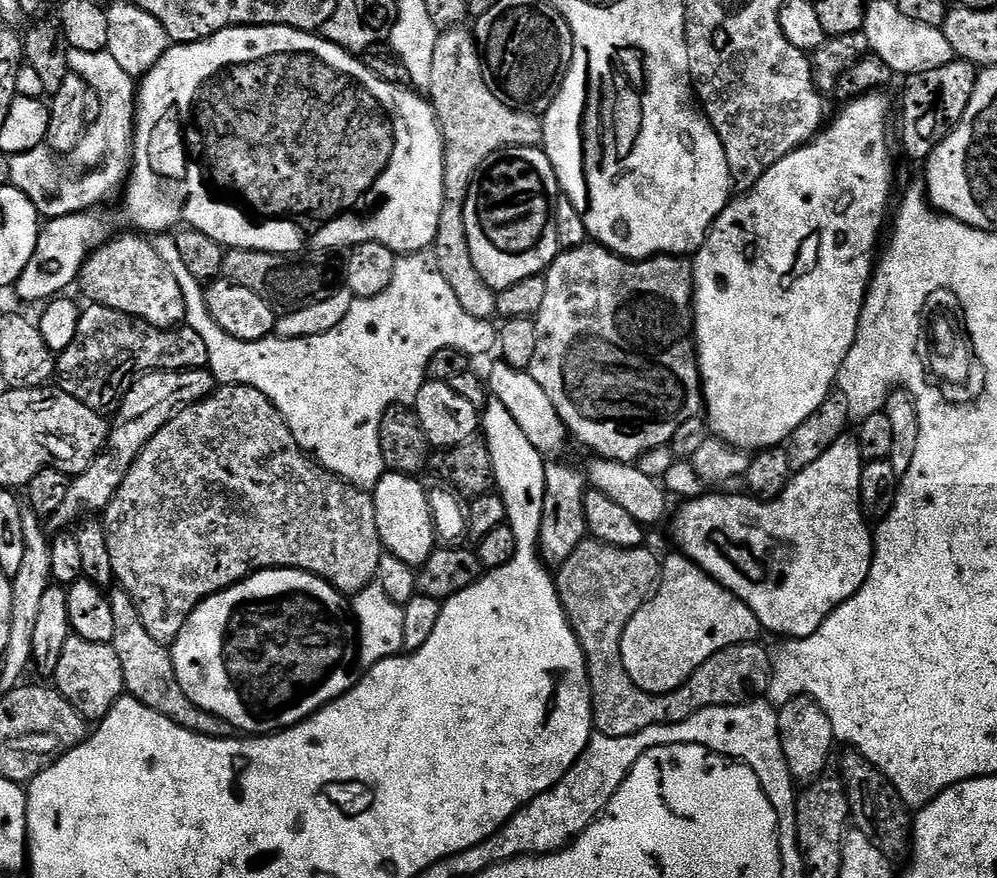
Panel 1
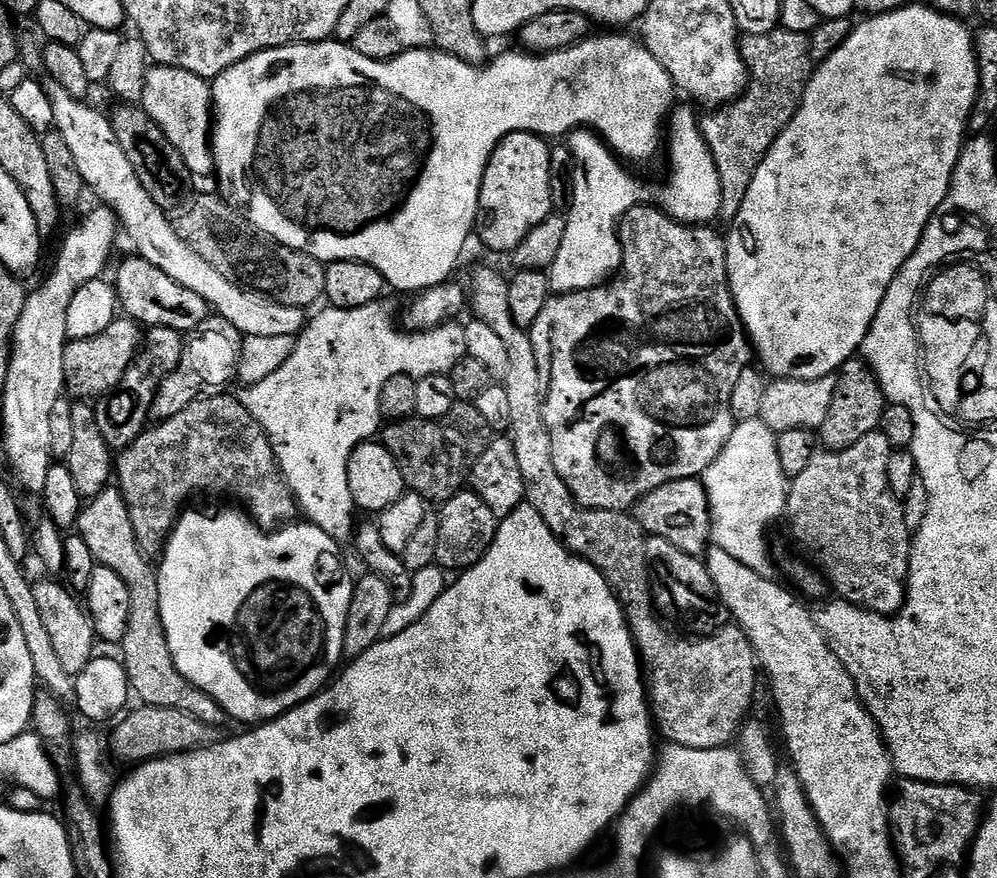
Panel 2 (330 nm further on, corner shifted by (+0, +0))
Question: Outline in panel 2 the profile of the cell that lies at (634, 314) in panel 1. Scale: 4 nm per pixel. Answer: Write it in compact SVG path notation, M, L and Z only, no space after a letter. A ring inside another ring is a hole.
M648 202L636 204L620 219L618 235L620 237L620 247L624 249L624 261L620 264L619 273L613 276L607 284L600 284L598 287L591 288L590 290L562 292L549 296L542 314L538 314L538 322L534 322L534 326L530 329L534 354L538 358L538 370L541 374L546 374L546 391L543 393L542 399L544 402L546 430L550 434L550 450L554 458L554 470L558 470L558 478L562 478L562 482L566 482L570 494L583 508L610 510L611 512L628 512L635 509L636 503L646 494L650 494L650 490L654 490L658 486L666 486L666 482L674 482L675 480L690 478L691 476L697 478L703 477L707 468L722 454L724 447L730 440L731 432L736 428L738 423L730 410L730 394L734 394L734 385L738 382L738 374L742 374L742 370L749 367L748 352L750 356L750 341L745 333L744 324L740 320L740 315L738 314L736 303L730 290L730 282L728 281L728 246L725 237L721 233L719 236L714 230L715 227L684 224L681 220L676 220L659 207L653 206L651 208L650 205L651 203Z

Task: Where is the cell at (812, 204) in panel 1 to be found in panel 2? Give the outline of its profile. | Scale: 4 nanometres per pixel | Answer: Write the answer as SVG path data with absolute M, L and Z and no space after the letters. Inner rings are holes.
M908 2L903 8L894 8L891 12L883 12L881 16L864 18L861 24L857 23L853 27L850 38L846 38L846 42L842 42L842 46L830 54L830 58L819 61L794 118L786 130L782 130L774 146L770 146L766 158L762 158L754 174L754 182L750 182L750 190L746 190L742 206L730 222L729 228L732 229L726 232L726 243L732 297L751 347L755 355L756 352L760 355L759 363L769 377L813 380L839 373L841 366L859 353L860 343L874 322L874 314L878 314L878 306L882 306L882 298L886 298L886 290L890 290L890 282L894 282L898 270L902 270L910 254L914 254L930 218L938 206L942 206L950 190L954 166L964 148L968 119L980 89L972 32L964 24L967 23L963 19L929 8L924 2Z

